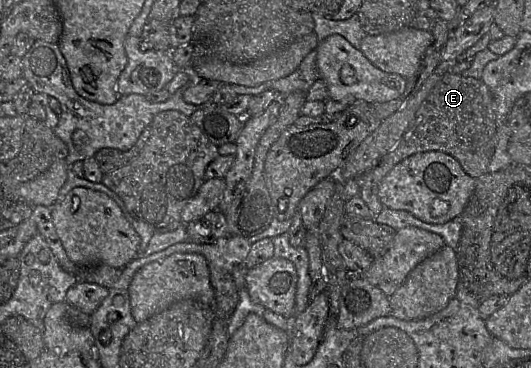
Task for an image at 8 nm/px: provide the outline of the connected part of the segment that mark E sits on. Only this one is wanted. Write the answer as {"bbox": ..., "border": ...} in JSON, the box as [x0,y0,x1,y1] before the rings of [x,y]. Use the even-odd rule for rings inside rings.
{"bbox":[359,73,496,217],"border":[[[445,73],[421,103],[398,144],[375,168],[364,174],[359,196],[370,209],[372,217],[377,216],[384,207],[378,198],[381,180],[396,164],[418,152],[447,153],[458,160],[469,176],[477,179],[489,173],[488,165],[496,147],[496,130],[493,95],[486,84],[481,79]]]}

